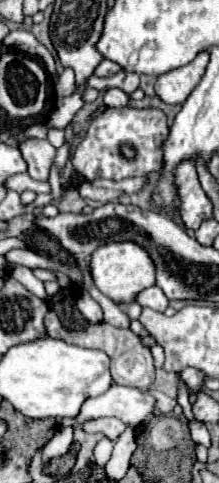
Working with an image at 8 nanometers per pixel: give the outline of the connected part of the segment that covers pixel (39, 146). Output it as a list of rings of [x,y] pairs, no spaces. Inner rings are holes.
[[[27,140],[21,146],[23,158],[29,166],[29,176],[41,182],[47,182],[49,178],[49,170],[55,158],[55,146],[51,146],[49,140]]]

